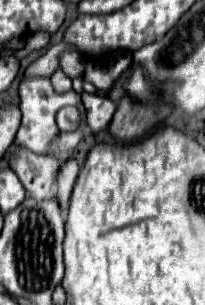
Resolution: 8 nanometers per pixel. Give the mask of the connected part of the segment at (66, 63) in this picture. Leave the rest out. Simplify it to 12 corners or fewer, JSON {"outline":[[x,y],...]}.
{"outline":[[78,52],[62,54],[60,66],[70,78],[84,76]]}

